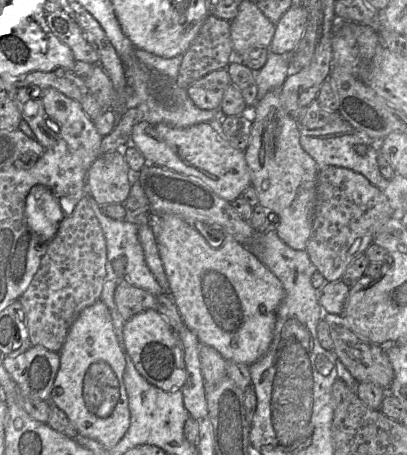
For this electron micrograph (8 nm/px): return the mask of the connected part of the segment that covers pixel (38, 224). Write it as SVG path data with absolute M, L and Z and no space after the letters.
M44 185L33 186L25 200L25 219L43 242L56 234L64 213L59 200Z

